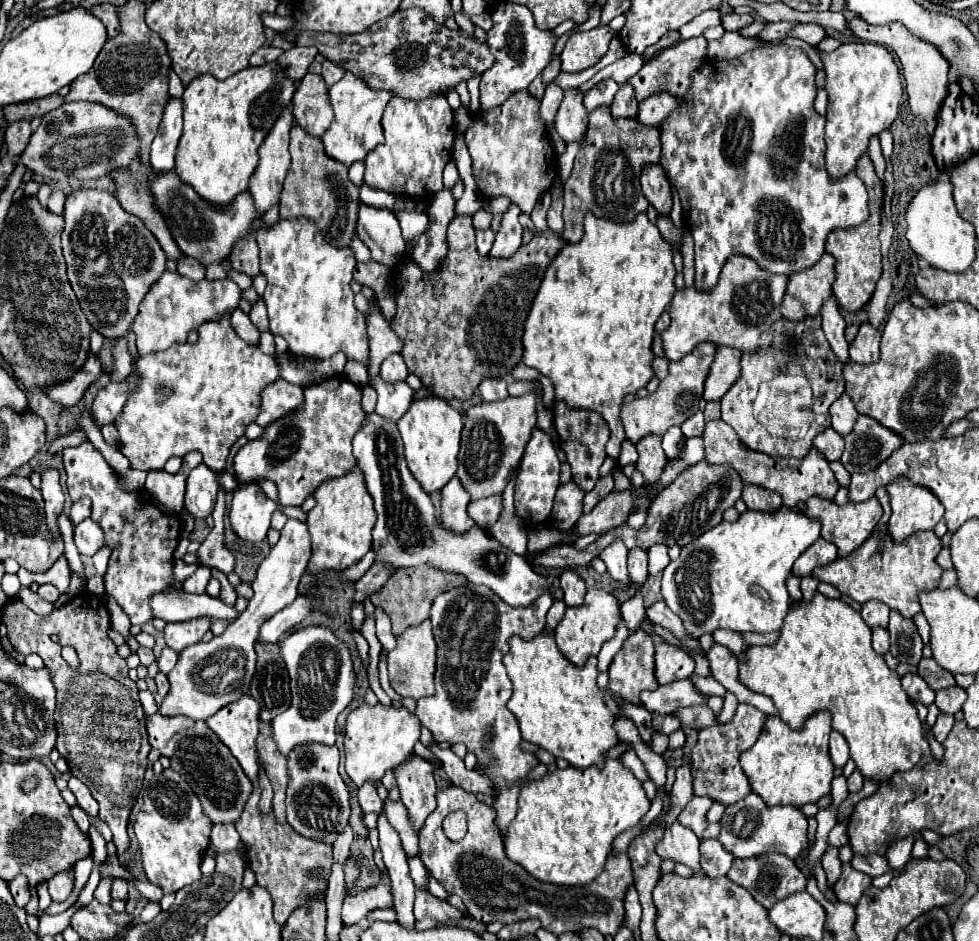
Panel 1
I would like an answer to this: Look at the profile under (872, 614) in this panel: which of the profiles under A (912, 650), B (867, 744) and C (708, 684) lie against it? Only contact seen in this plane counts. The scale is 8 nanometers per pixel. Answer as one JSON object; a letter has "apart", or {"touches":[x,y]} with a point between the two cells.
{"A":{"touches":[888,619]},"B":{"touches":[864,621]},"C":"apart"}

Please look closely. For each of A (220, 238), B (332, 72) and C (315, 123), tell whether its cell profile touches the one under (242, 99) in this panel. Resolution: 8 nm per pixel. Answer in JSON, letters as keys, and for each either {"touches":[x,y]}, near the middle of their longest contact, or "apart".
{"A":{"touches":[203,198]},"B":"apart","C":{"touches":[293,95]}}

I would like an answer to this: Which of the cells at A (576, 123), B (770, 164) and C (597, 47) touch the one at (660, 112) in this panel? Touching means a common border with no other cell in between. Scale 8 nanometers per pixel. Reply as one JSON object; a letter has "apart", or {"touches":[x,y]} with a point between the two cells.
{"A":"apart","B":{"touches":[671,112]},"C":"apart"}

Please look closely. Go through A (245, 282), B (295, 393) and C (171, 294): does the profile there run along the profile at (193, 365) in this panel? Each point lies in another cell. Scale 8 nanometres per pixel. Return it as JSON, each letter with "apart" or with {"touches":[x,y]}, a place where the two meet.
{"A":"apart","B":{"touches":[260,397]},"C":{"touches":[212,321]}}

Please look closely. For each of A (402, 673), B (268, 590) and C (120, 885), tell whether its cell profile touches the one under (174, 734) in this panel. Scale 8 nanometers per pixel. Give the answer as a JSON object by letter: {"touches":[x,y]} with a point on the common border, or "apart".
{"A":"apart","B":{"touches":[182,716]},"C":"apart"}

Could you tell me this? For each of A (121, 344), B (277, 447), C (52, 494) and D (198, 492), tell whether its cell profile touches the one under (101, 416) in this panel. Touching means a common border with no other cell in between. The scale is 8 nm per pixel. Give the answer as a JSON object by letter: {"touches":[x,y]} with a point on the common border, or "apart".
{"A":{"touches":[122,379]},"B":"apart","C":"apart","D":"apart"}

